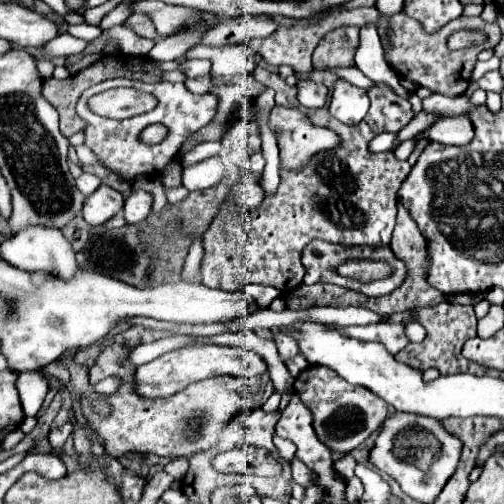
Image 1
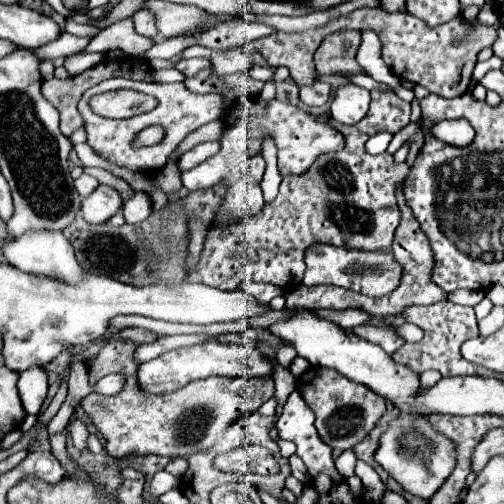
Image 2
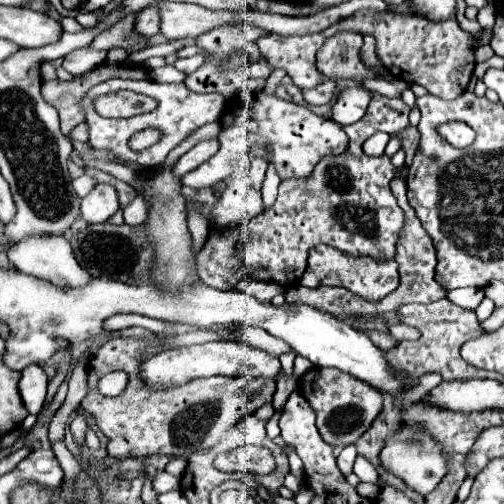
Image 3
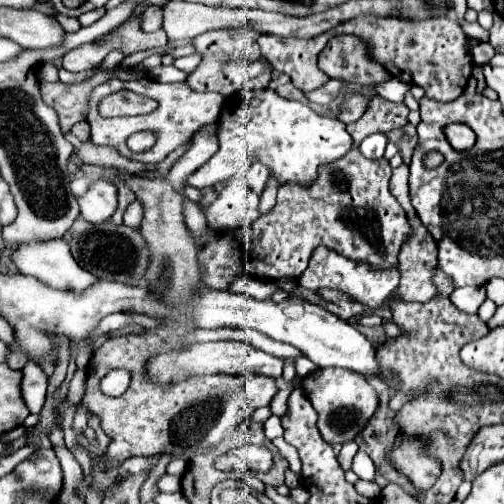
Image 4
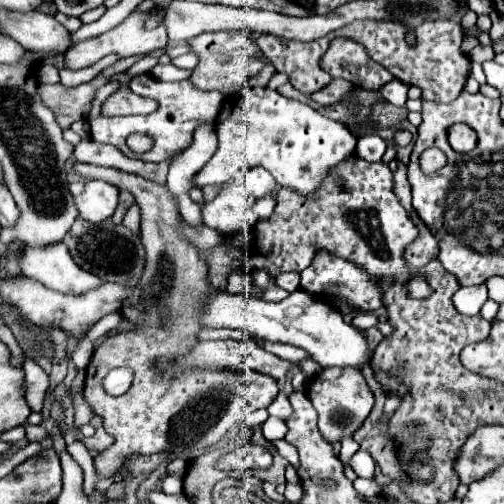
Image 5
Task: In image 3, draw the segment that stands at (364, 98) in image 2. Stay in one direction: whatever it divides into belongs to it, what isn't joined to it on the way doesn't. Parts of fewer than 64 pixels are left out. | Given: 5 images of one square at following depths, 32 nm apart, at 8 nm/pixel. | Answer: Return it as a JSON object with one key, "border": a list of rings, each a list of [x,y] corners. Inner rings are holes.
{"border":[[[342,88],[332,106],[332,118],[338,124],[354,124],[358,122],[368,108],[370,92],[364,88]]]}

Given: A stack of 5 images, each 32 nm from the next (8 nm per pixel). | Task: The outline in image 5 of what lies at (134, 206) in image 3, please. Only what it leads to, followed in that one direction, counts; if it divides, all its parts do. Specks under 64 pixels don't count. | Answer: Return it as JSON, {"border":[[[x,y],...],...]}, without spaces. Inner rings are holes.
{"border":[[[132,204],[124,216],[124,222],[122,222],[126,228],[130,228],[132,232],[140,232],[140,208],[138,204]]]}

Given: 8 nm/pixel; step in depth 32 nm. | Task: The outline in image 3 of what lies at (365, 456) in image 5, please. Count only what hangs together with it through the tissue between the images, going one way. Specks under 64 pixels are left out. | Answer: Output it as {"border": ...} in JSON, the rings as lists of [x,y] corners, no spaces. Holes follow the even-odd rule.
{"border":[[[362,456],[356,458],[356,462],[354,462],[354,474],[356,474],[362,482],[376,484],[378,490],[382,490],[380,482],[378,482],[378,472],[376,472],[376,468],[374,468],[366,458],[362,458]]]}

